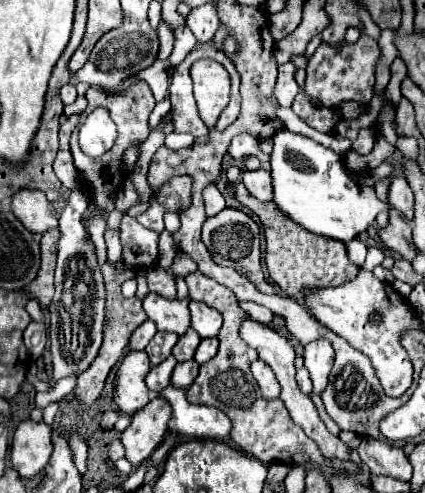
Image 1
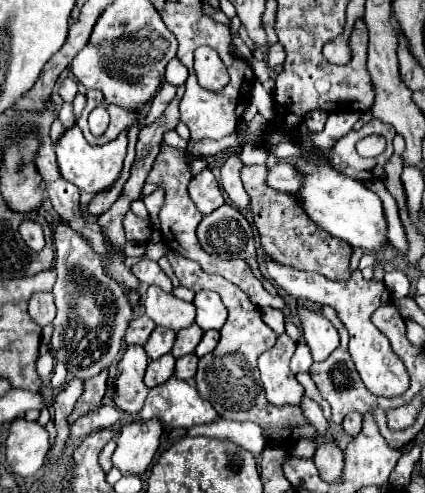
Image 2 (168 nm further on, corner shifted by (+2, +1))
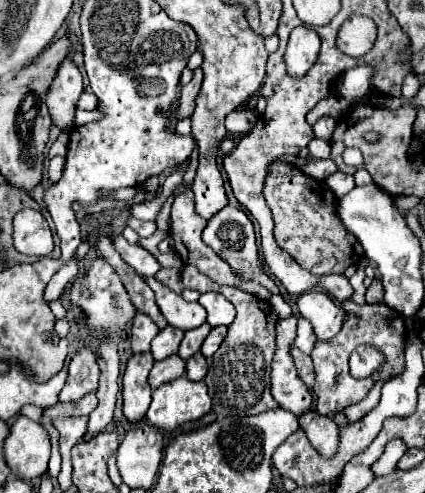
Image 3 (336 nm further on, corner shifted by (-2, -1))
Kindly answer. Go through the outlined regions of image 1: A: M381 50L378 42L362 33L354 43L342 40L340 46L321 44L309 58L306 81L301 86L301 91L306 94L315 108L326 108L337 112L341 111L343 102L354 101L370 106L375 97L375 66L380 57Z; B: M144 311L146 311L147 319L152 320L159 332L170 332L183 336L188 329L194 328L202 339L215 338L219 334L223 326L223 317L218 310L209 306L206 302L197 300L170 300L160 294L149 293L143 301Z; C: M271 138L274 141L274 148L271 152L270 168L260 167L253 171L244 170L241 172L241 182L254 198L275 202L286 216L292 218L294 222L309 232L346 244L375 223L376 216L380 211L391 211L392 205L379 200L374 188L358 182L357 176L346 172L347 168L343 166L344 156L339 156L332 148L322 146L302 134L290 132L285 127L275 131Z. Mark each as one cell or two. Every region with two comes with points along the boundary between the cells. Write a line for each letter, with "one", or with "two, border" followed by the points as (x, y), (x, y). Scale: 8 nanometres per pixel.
A: one
B: two, border (191, 301), (188, 304), (191, 326)
C: two, border (270, 168), (272, 184), (273, 200)

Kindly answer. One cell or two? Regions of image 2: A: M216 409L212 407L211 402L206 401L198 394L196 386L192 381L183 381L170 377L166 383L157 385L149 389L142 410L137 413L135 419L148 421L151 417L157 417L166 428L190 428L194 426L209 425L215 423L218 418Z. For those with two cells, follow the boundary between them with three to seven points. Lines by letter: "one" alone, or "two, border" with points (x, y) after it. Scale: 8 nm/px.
A: one

